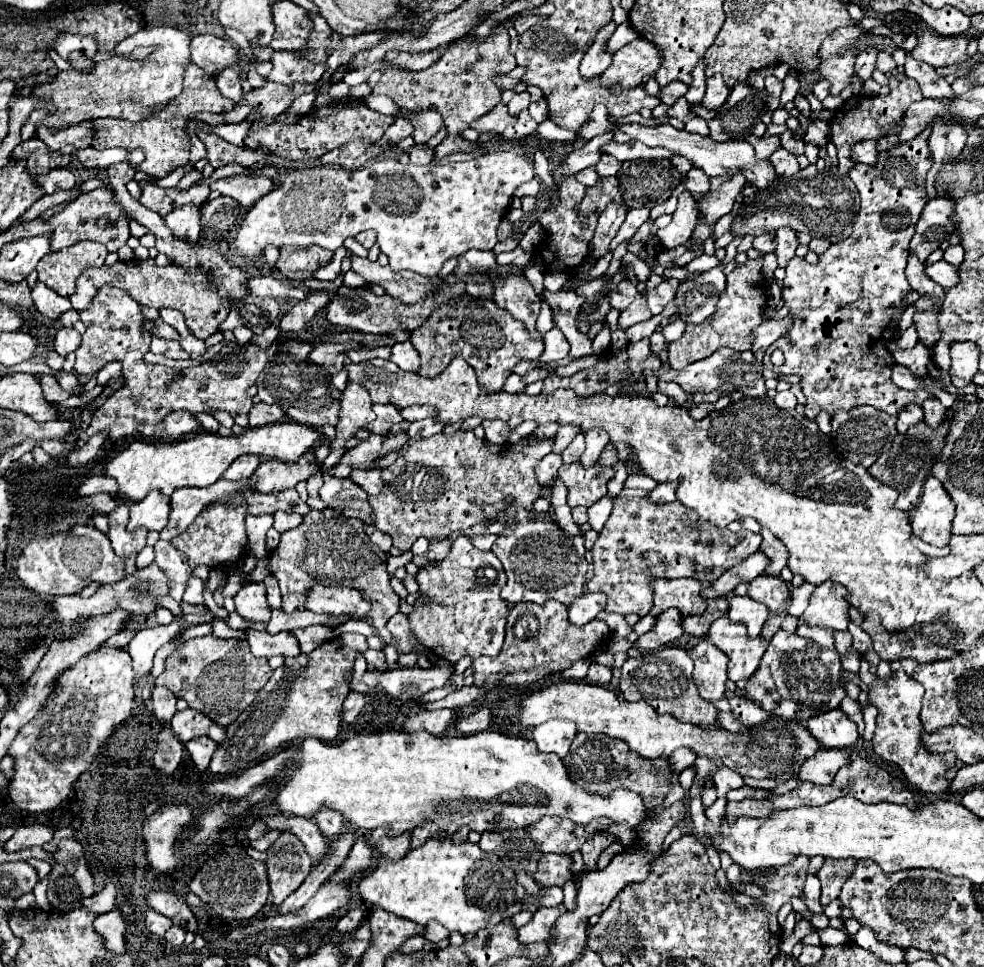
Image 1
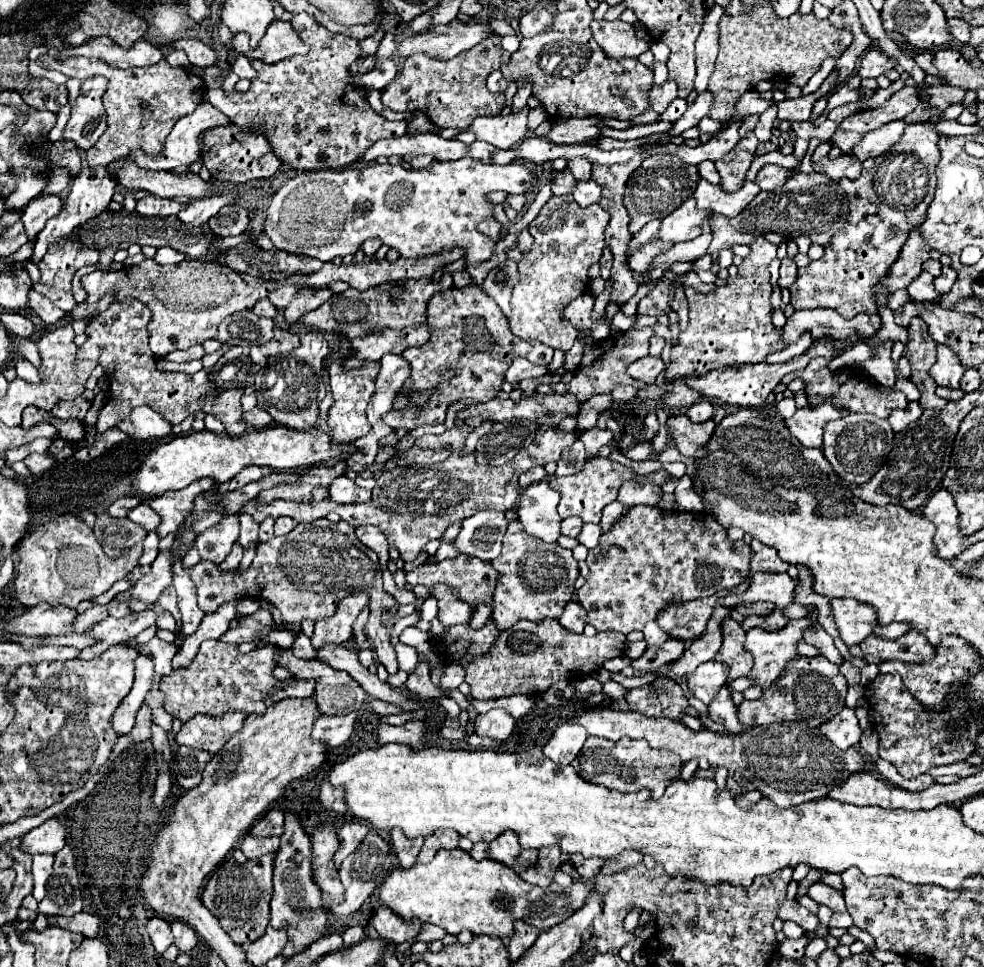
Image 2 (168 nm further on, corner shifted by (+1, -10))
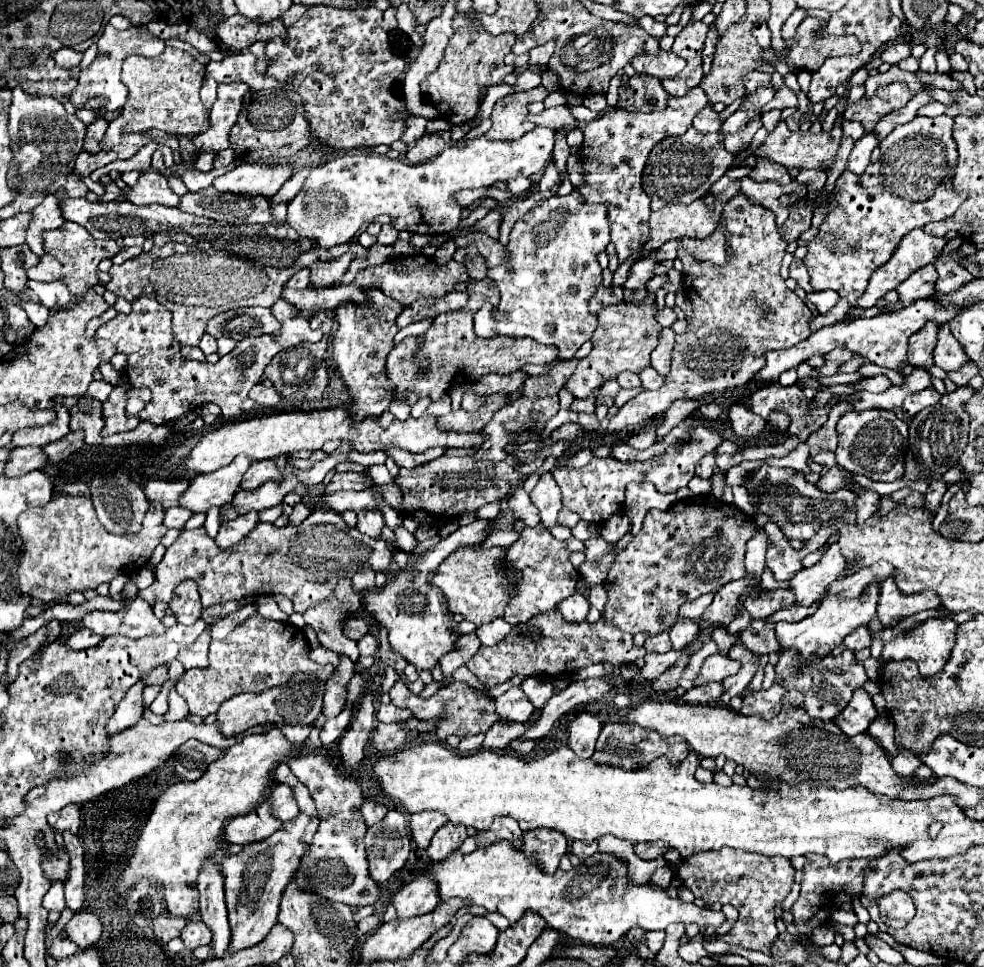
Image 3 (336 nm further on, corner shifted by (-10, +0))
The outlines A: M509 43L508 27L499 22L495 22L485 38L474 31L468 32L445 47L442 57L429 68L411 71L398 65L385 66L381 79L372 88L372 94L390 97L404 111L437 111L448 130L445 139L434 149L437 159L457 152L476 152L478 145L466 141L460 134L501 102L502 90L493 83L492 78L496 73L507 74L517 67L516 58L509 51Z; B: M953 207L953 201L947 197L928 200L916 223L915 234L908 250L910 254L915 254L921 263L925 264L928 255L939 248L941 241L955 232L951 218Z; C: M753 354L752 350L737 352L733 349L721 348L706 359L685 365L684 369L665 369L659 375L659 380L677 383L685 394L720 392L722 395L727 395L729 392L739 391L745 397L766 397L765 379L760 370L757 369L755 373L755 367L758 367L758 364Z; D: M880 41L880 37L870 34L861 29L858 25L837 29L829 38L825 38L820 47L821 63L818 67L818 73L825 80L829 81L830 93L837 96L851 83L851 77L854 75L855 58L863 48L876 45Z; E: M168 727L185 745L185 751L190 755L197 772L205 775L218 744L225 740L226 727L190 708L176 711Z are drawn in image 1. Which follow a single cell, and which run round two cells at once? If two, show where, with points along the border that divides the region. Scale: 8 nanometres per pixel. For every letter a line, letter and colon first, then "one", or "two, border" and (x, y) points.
A: one
B: one
C: one
D: one
E: two, border (183, 743), (192, 737), (202, 735), (208, 736), (218, 743)

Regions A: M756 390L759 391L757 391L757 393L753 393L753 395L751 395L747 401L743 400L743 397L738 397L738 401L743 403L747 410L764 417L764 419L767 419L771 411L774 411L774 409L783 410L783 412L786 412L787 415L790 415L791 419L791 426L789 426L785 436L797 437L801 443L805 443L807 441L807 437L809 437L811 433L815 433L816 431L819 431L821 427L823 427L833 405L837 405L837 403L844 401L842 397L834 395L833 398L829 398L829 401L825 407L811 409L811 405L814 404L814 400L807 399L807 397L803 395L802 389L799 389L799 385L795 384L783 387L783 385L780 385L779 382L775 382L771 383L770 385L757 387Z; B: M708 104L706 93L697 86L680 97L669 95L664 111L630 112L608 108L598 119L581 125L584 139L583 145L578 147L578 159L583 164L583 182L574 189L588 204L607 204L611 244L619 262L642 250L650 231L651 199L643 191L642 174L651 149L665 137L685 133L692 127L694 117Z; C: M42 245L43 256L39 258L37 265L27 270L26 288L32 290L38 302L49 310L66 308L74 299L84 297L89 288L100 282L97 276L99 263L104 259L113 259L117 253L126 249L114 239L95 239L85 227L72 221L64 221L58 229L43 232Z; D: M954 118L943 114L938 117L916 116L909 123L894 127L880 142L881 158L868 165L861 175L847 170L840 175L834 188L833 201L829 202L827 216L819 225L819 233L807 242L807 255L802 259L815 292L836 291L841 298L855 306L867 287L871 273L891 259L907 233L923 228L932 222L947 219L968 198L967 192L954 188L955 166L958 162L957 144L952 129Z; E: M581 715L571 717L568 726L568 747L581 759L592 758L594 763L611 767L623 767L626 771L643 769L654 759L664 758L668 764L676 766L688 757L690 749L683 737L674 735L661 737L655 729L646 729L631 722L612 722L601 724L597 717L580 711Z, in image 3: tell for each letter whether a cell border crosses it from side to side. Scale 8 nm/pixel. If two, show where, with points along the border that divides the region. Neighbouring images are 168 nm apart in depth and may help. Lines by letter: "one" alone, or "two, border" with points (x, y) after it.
A: one
B: one
C: two, border (28, 280), (60, 280), (73, 299)
D: one
E: two, border (603, 725), (596, 739), (592, 757)

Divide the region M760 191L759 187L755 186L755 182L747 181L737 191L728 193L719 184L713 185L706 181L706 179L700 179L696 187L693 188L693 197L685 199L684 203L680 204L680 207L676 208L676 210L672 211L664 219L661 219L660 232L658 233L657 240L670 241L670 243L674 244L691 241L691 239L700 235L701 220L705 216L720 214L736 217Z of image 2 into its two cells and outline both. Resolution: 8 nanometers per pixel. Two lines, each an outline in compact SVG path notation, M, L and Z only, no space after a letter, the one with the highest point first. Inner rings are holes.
M700 179L693 188L693 198L696 199L699 210L736 217L760 191L755 182L747 181L737 191L728 193L719 184L713 185L706 179Z
M689 197L670 215L661 219L657 240L670 241L674 244L691 241L700 235L701 220L712 214L713 211L699 210L696 199Z

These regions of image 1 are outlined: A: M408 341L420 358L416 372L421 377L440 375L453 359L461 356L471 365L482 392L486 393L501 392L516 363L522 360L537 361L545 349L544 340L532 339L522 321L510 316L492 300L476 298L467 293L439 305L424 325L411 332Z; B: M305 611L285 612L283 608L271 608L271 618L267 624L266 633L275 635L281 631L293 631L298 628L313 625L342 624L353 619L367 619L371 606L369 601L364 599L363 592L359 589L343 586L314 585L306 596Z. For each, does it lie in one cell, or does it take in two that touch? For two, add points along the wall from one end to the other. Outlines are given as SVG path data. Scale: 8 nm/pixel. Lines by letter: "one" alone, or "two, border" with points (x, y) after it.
A: one
B: two, border (306, 610), (330, 615), (346, 615), (349, 618)

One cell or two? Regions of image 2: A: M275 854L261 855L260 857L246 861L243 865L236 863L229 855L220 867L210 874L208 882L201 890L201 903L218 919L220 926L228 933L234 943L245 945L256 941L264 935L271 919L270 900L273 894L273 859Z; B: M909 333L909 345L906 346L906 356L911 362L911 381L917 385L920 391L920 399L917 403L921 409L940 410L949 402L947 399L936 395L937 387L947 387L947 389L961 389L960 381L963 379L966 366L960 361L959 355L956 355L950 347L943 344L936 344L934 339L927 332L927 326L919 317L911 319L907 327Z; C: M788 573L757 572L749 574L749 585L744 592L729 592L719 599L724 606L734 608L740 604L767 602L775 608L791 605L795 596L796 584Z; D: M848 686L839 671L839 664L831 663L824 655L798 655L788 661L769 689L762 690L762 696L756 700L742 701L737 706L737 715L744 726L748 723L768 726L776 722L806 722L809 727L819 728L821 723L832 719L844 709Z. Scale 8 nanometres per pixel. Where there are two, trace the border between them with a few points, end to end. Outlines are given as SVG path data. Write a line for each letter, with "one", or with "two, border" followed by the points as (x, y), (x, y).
A: one
B: two, border (937, 344), (936, 357), (928, 370), (928, 374), (939, 385)
C: one
D: one

